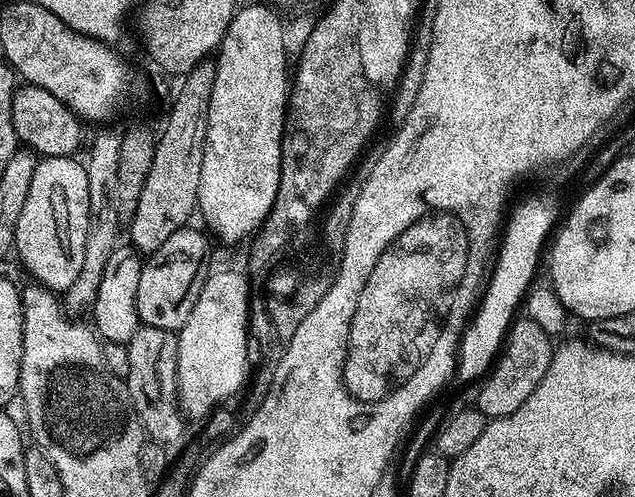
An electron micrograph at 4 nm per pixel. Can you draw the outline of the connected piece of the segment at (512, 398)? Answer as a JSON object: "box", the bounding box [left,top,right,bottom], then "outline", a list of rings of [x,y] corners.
{"box":[475,316,554,418],"outline":[[[520,316],[512,322],[504,337],[503,347],[495,360],[494,365],[488,370],[486,377],[479,383],[480,391],[476,394],[475,409],[484,413],[485,418],[501,418],[510,416],[526,404],[530,392],[538,388],[542,376],[552,363],[554,353],[553,339],[534,320],[527,316]]]}

